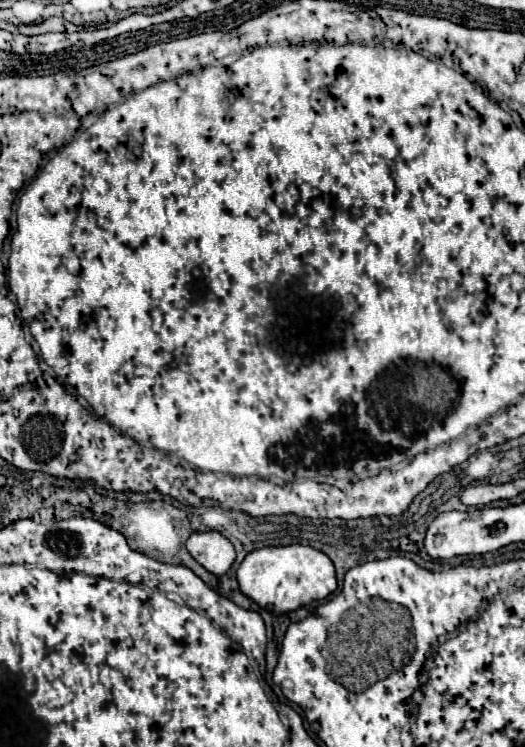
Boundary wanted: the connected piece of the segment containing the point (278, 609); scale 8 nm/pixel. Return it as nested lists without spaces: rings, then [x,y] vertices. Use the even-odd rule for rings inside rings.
[[[281,546],[281,548],[261,548],[245,556],[237,570],[239,588],[249,596],[259,608],[273,614],[289,614],[313,600],[325,600],[337,590],[333,562],[319,550],[311,546]]]

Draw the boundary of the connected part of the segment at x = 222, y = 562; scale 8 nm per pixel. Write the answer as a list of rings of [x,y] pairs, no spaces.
[[[195,532],[189,536],[185,546],[189,554],[211,574],[225,574],[235,560],[233,544],[219,532]]]

